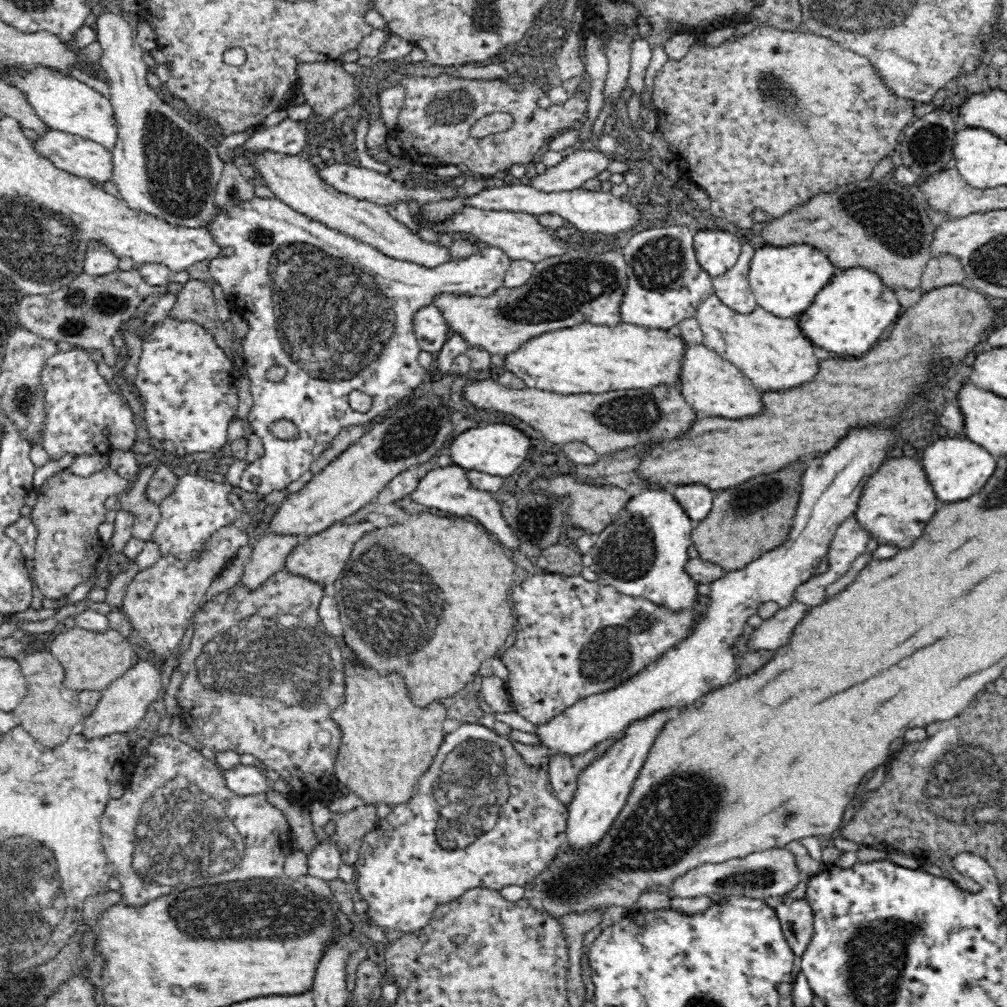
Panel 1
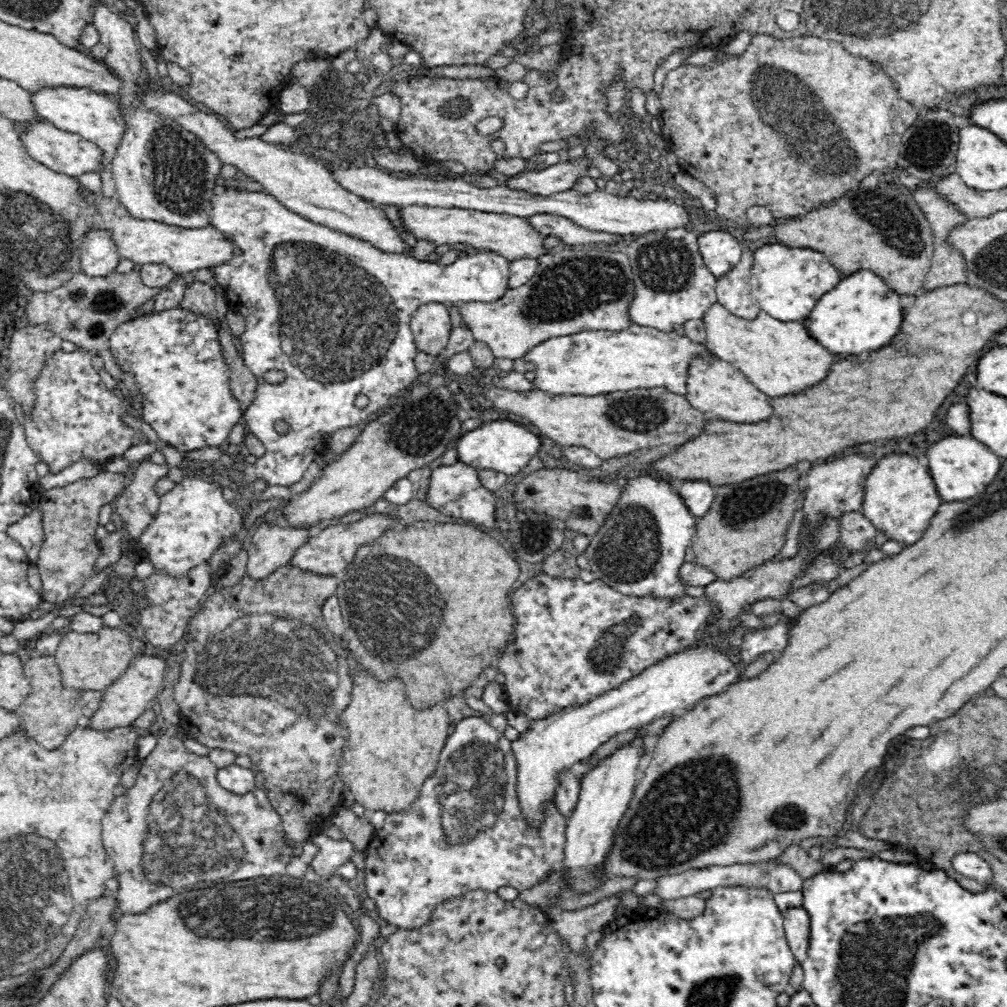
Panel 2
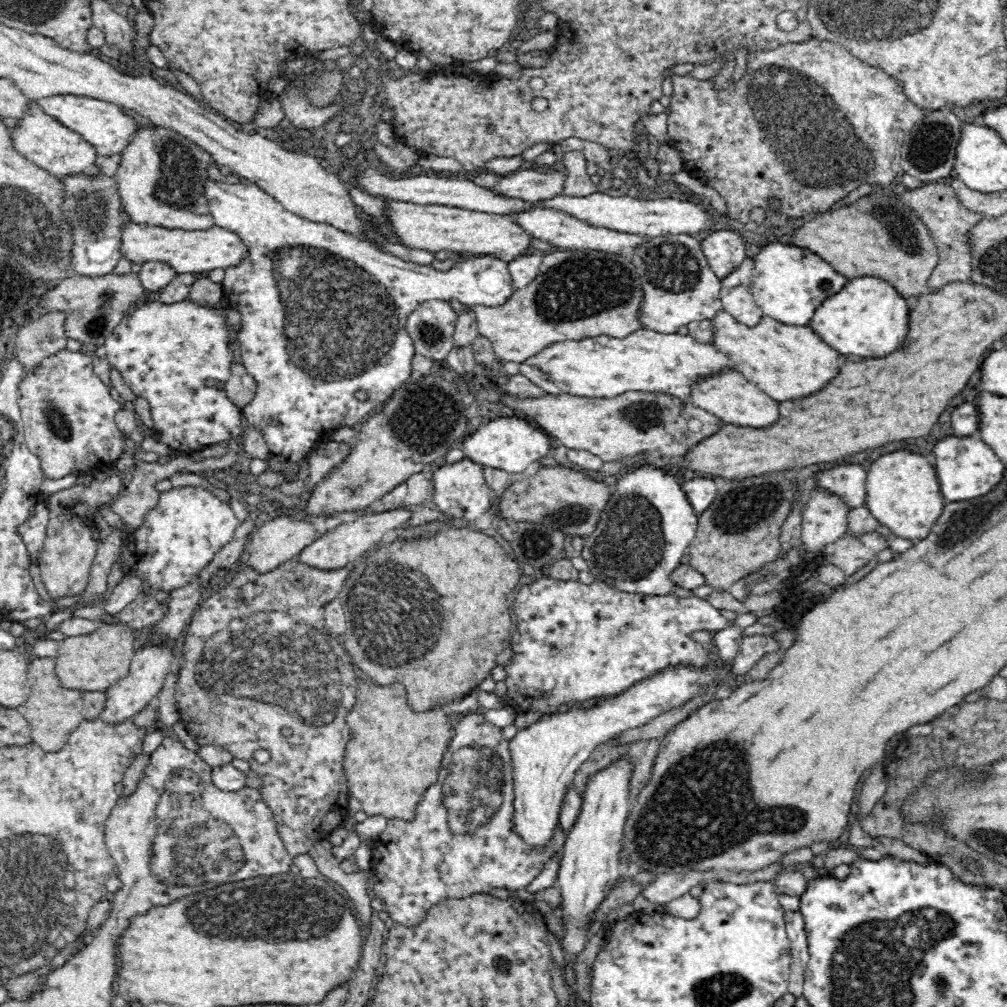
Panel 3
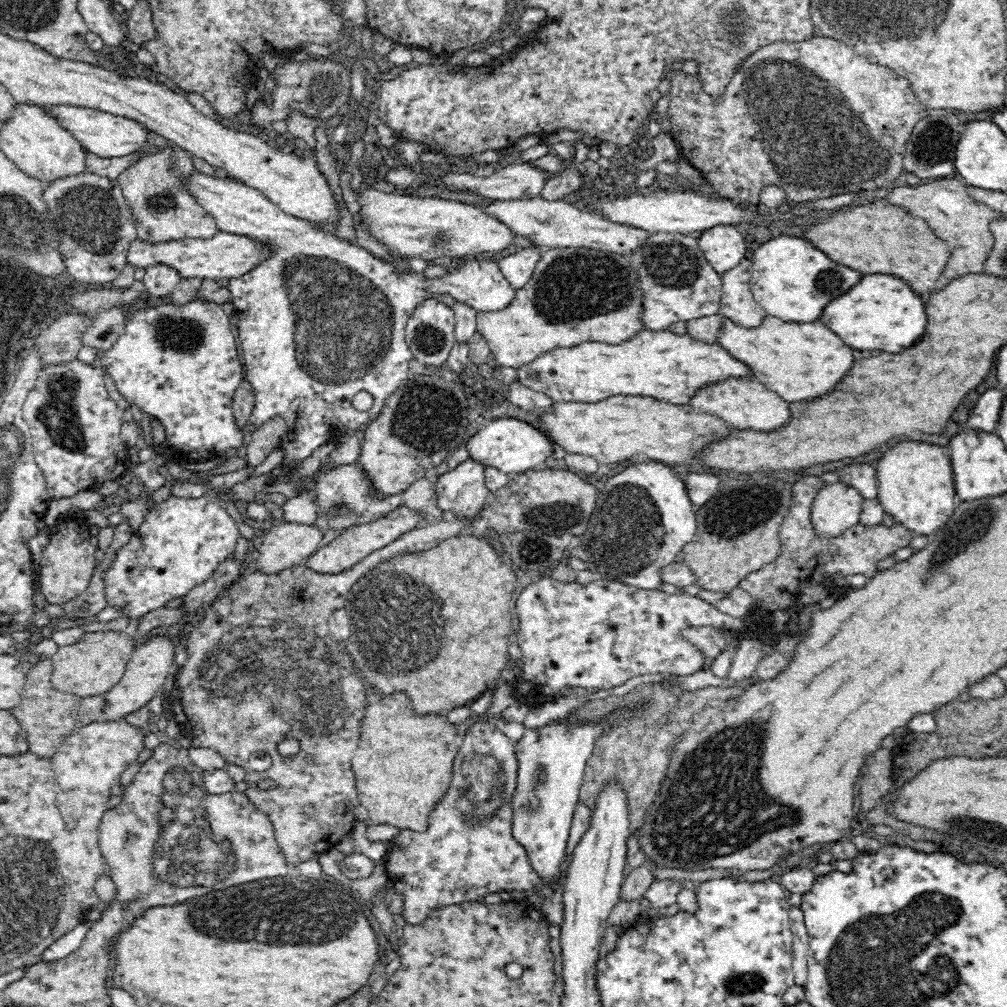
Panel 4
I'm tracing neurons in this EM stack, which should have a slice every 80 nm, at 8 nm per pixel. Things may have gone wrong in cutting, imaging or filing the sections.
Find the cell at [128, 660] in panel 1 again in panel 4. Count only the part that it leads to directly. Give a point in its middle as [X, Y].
[88, 668]

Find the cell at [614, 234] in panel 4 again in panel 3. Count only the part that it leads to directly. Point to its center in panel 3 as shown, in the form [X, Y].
[564, 232]

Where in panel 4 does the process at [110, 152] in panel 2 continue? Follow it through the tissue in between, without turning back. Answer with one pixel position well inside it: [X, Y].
[104, 135]

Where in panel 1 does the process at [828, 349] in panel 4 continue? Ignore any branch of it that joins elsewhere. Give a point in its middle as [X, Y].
[769, 350]

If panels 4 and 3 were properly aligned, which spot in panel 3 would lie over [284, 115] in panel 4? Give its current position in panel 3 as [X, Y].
[287, 113]

